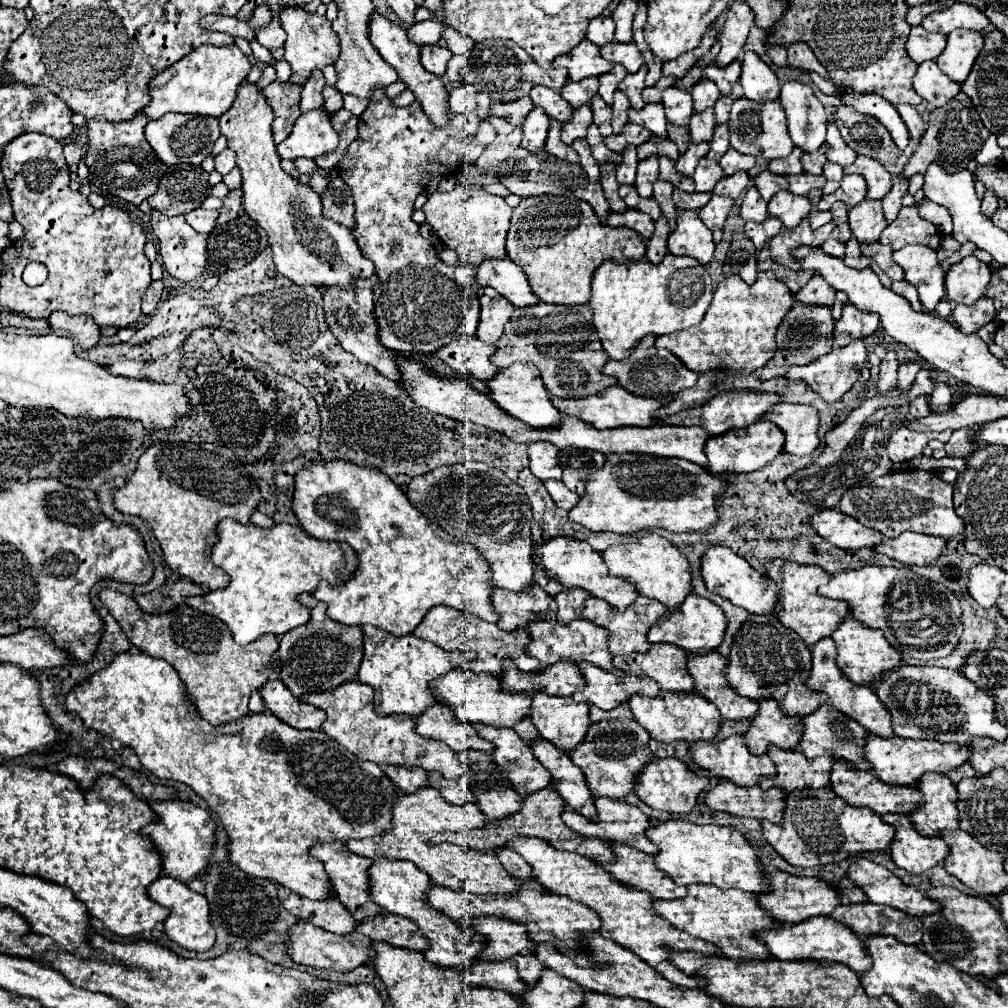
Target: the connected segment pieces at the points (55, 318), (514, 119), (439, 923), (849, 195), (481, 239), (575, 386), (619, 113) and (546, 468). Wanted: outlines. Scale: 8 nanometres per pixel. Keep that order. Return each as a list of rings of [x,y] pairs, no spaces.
[[[53,312],[47,320],[51,330],[67,332],[71,338],[77,338],[77,344],[85,350],[93,348],[99,342],[99,326],[89,316],[69,316],[65,312]]]
[[[525,96],[523,100],[511,100],[511,104],[499,104],[499,102],[491,102],[491,112],[499,118],[505,118],[511,124],[521,126],[525,116],[529,114],[529,110],[533,108],[533,102],[529,96]]]
[[[373,858],[371,870],[369,870],[369,896],[385,912],[405,916],[417,924],[419,932],[429,940],[427,950],[423,950],[423,958],[431,960],[431,964],[439,964],[439,966],[447,966],[447,968],[473,962],[477,958],[477,954],[481,952],[481,946],[479,946],[481,936],[469,928],[461,928],[459,924],[455,926],[455,922],[449,916],[435,912],[427,904],[427,898],[425,898],[427,884],[431,884],[429,876],[423,874],[411,862]]]
[[[847,174],[843,180],[841,180],[841,186],[833,192],[833,194],[827,194],[821,198],[821,202],[817,204],[819,210],[829,210],[833,202],[841,200],[845,202],[849,208],[859,204],[863,198],[867,196],[867,184],[863,180],[863,176],[859,174]]]
[[[455,186],[451,192],[429,194],[423,212],[441,242],[457,252],[459,264],[471,264],[477,268],[483,260],[507,258],[505,240],[513,208],[505,202],[503,196],[489,194],[483,186]]]
[[[537,304],[531,308],[517,308],[511,322],[505,326],[501,340],[495,344],[497,352],[491,362],[497,368],[507,368],[515,362],[531,362],[541,370],[543,384],[555,398],[587,398],[617,384],[613,376],[603,374],[603,366],[609,360],[595,332],[593,312],[587,304],[581,306],[557,306]]]
[[[615,92],[615,100],[613,100],[613,120],[611,120],[611,126],[613,126],[613,132],[619,134],[621,128],[625,126],[627,122],[627,110],[629,110],[629,100],[627,96],[623,96],[623,92]]]
[[[535,442],[529,446],[531,472],[539,480],[561,480],[563,470],[559,468],[559,448],[547,442]]]

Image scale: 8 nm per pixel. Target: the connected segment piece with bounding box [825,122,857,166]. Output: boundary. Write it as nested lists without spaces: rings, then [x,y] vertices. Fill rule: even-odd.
[[[827,124],[827,144],[829,144],[829,150],[827,150],[827,160],[829,162],[835,162],[835,164],[841,164],[841,166],[847,166],[855,160],[855,152],[845,144],[845,140],[841,138],[839,134],[839,128],[835,124]]]

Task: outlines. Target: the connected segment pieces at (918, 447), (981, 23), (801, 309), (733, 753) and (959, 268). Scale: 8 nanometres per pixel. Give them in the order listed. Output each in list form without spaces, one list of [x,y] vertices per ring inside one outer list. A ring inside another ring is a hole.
[[[901,426],[899,430],[895,430],[889,438],[887,444],[887,454],[895,464],[903,464],[909,462],[917,456],[923,454],[923,448],[931,442],[931,440],[941,440],[947,442],[951,438],[951,430],[943,430],[943,432],[915,432],[909,426]]]
[[[955,2],[947,10],[933,12],[929,16],[925,16],[921,24],[927,30],[949,34],[951,30],[957,30],[957,28],[969,28],[969,30],[983,32],[989,26],[989,20],[977,8],[973,8],[969,4],[957,4]]]
[[[795,302],[791,312],[781,322],[775,340],[777,340],[777,348],[779,348],[777,360],[781,360],[783,366],[809,364],[815,358],[827,354],[833,348],[833,318],[829,314],[829,308],[817,306],[817,308],[811,310],[809,306]]]
[[[729,736],[725,740],[707,740],[707,742],[699,742],[699,744],[691,744],[689,746],[689,758],[705,768],[711,776],[717,778],[727,778],[739,786],[753,786],[757,784],[757,780],[761,776],[775,776],[775,764],[767,758],[767,756],[753,756],[747,746],[743,736]]]
[[[967,256],[949,268],[945,276],[947,296],[953,302],[973,304],[977,298],[985,294],[989,278],[991,278],[989,266],[977,260],[975,256]]]

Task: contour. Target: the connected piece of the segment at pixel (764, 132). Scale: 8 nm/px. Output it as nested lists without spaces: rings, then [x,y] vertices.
[[[739,98],[733,102],[731,108],[731,118],[729,118],[729,140],[731,148],[751,154],[751,156],[763,156],[767,160],[773,158],[785,158],[793,150],[793,140],[787,132],[787,122],[785,122],[785,112],[779,100],[767,102],[767,104],[755,104],[753,100]]]

